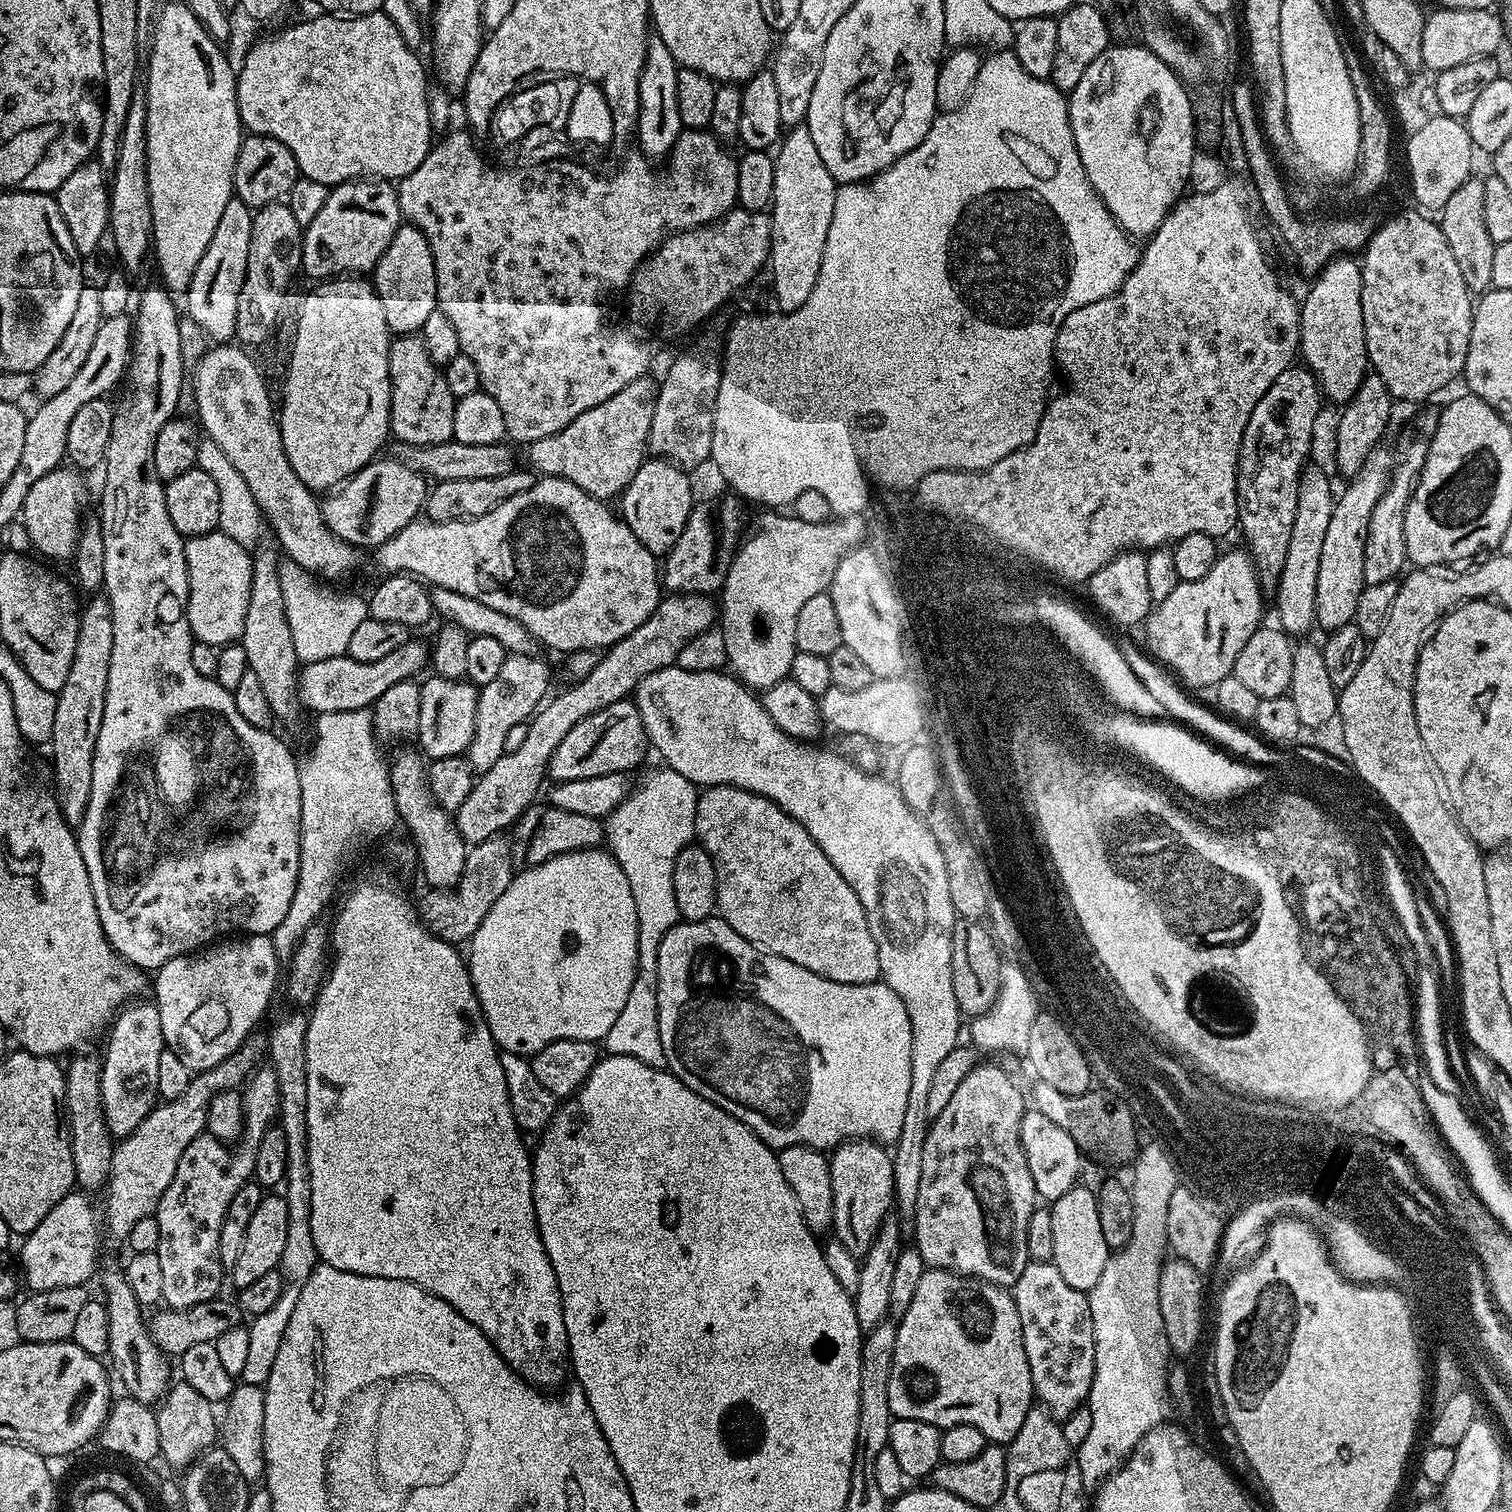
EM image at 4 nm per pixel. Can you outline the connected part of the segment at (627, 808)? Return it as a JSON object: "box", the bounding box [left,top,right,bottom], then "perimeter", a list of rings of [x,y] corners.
{"box":[602,766,698,1068],"perimeter":[[[667,766],[659,767],[660,768],[650,769],[637,784],[635,781],[634,787],[629,791],[628,797],[603,821],[607,847],[610,849],[612,857],[618,862],[618,866],[622,866],[622,874],[626,874],[626,882],[630,882],[630,894],[634,894],[634,906],[638,910],[638,954],[636,955],[636,977],[634,978],[634,986],[630,986],[630,995],[626,997],[626,1006],[622,1006],[622,1010],[618,1013],[618,1018],[614,1022],[614,1026],[610,1026],[610,1030],[604,1035],[602,1048],[604,1047],[603,1051],[610,1056],[633,1056],[655,1068],[664,1068],[662,1038],[658,1034],[658,994],[656,993],[658,950],[660,949],[662,938],[666,938],[666,934],[675,924],[681,923],[678,901],[674,898],[674,862],[678,858],[678,854],[681,850],[688,844],[693,843],[696,835],[696,798],[698,795],[698,788],[697,785],[692,784],[686,778],[682,778],[682,774],[678,774],[672,768]]]}

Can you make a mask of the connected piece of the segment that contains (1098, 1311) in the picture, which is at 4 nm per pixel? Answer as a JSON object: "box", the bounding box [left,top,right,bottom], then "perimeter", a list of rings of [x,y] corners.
{"box":[1075,1142,1178,1490],"perimeter":[[[1157,1142],[1139,1149],[1130,1179],[1134,1234],[1125,1248],[1109,1255],[1098,1286],[1086,1294],[1094,1318],[1094,1382],[1086,1401],[1088,1429],[1075,1454],[1088,1490],[1117,1472],[1144,1435],[1169,1419],[1170,1349],[1158,1306],[1158,1286],[1168,1248],[1166,1210],[1170,1210],[1170,1194],[1178,1186],[1171,1158],[1170,1152]]]}

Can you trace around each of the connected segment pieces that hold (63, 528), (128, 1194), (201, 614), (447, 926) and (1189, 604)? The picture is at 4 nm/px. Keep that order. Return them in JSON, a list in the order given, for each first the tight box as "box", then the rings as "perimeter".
[{"box":[22,466,88,561],"perimeter":[[[61,466],[46,474],[46,478],[38,478],[38,482],[30,486],[30,494],[26,494],[22,513],[24,532],[28,535],[29,542],[41,552],[39,555],[49,556],[44,557],[49,561],[71,561],[75,557],[82,517],[85,515],[84,499],[88,496],[84,480],[80,476],[83,475],[77,469]]]},{"box":[103,1034,265,1237],"perimeter":[[[260,1034],[249,1036],[237,1052],[230,1054],[230,1058],[218,1062],[218,1066],[210,1066],[210,1070],[195,1073],[188,1089],[178,1098],[157,1103],[151,1114],[129,1136],[123,1137],[113,1147],[112,1169],[103,1195],[108,1228],[114,1235],[127,1237],[134,1222],[155,1213],[162,1194],[166,1194],[166,1186],[170,1186],[170,1178],[174,1178],[174,1170],[178,1170],[178,1158],[182,1158],[186,1146],[205,1131],[209,1100],[220,1092],[239,1089],[261,1063],[265,1052],[265,1037]]]},{"box":[184,530,252,646],"perimeter":[[[223,530],[191,537],[184,545],[188,567],[188,625],[199,643],[223,646],[239,641],[246,622],[246,606],[250,606],[250,582],[252,581],[252,556]]]},{"box":[415,835,514,946],"perimeter":[[[503,835],[492,836],[486,842],[469,847],[462,878],[451,890],[424,890],[415,901],[416,912],[428,931],[439,940],[457,946],[471,941],[473,934],[482,926],[482,918],[490,914],[490,906],[506,894],[514,875],[512,845]]]},{"box":[1142,551,1265,689],"perimeter":[[[1221,551],[1202,578],[1181,580],[1178,586],[1174,586],[1170,598],[1159,601],[1148,613],[1148,619],[1142,625],[1144,640],[1148,643],[1146,652],[1148,656],[1163,665],[1181,685],[1189,689],[1215,689],[1216,684],[1222,682],[1222,678],[1232,675],[1234,662],[1238,662],[1242,646],[1246,646],[1250,634],[1254,634],[1254,630],[1261,627],[1260,615],[1264,612],[1263,598],[1265,599],[1260,580],[1256,577],[1256,567],[1252,564],[1252,557],[1247,551]]]}]

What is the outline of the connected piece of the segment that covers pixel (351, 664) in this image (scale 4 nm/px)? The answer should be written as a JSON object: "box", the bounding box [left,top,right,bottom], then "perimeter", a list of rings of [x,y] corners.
{"box":[298,638,430,714],"perimeter":[[[410,638],[398,650],[390,650],[390,654],[382,654],[377,660],[355,660],[348,655],[338,658],[322,658],[322,662],[304,664],[298,673],[300,702],[312,714],[325,712],[334,714],[338,710],[371,709],[394,682],[406,682],[419,677],[423,668],[430,664],[430,648],[427,643]]]}

